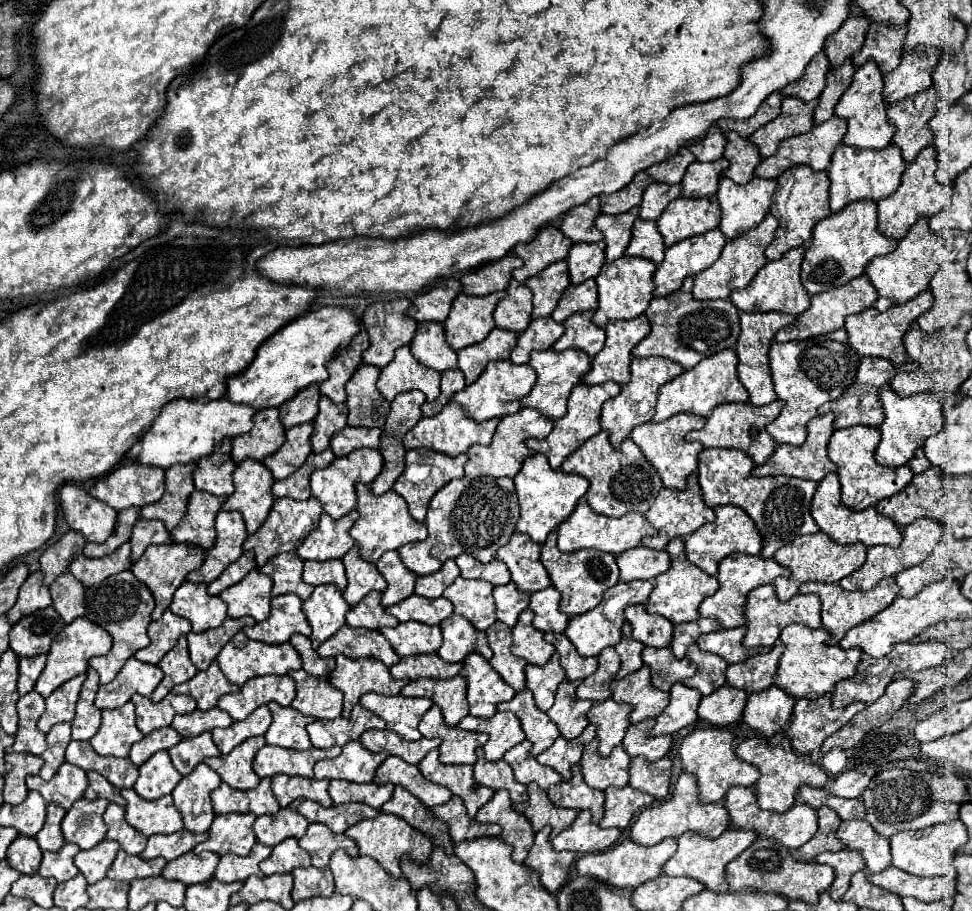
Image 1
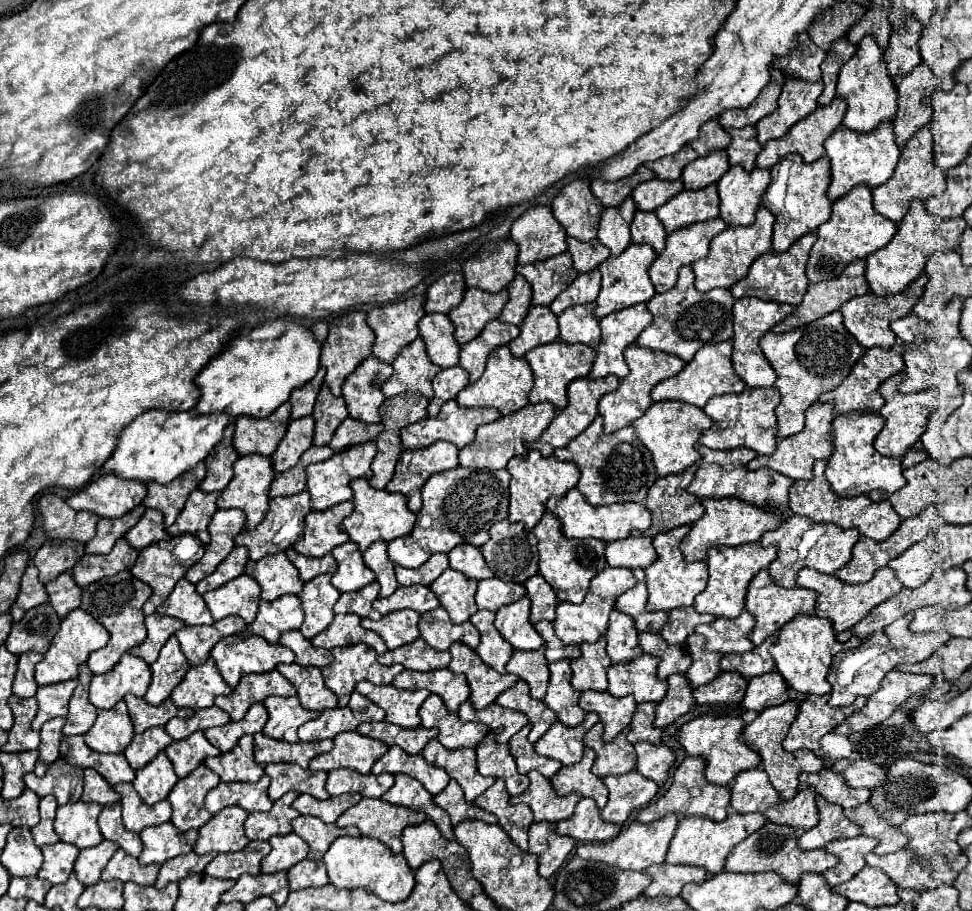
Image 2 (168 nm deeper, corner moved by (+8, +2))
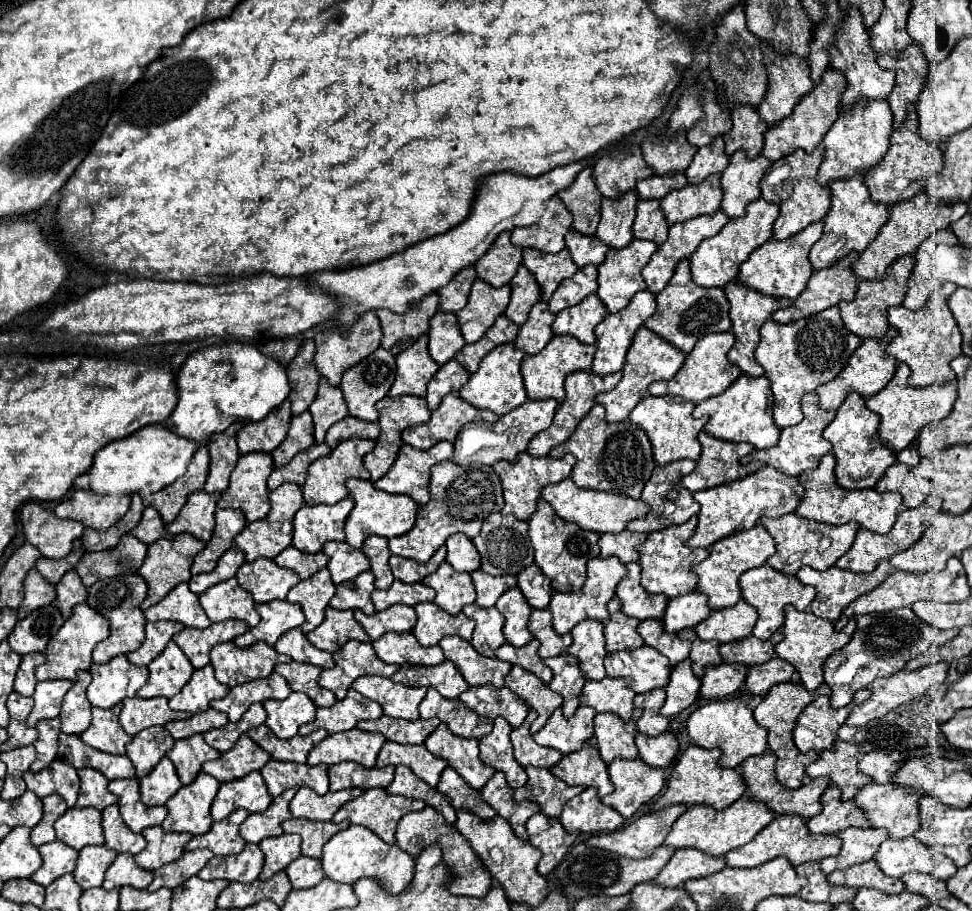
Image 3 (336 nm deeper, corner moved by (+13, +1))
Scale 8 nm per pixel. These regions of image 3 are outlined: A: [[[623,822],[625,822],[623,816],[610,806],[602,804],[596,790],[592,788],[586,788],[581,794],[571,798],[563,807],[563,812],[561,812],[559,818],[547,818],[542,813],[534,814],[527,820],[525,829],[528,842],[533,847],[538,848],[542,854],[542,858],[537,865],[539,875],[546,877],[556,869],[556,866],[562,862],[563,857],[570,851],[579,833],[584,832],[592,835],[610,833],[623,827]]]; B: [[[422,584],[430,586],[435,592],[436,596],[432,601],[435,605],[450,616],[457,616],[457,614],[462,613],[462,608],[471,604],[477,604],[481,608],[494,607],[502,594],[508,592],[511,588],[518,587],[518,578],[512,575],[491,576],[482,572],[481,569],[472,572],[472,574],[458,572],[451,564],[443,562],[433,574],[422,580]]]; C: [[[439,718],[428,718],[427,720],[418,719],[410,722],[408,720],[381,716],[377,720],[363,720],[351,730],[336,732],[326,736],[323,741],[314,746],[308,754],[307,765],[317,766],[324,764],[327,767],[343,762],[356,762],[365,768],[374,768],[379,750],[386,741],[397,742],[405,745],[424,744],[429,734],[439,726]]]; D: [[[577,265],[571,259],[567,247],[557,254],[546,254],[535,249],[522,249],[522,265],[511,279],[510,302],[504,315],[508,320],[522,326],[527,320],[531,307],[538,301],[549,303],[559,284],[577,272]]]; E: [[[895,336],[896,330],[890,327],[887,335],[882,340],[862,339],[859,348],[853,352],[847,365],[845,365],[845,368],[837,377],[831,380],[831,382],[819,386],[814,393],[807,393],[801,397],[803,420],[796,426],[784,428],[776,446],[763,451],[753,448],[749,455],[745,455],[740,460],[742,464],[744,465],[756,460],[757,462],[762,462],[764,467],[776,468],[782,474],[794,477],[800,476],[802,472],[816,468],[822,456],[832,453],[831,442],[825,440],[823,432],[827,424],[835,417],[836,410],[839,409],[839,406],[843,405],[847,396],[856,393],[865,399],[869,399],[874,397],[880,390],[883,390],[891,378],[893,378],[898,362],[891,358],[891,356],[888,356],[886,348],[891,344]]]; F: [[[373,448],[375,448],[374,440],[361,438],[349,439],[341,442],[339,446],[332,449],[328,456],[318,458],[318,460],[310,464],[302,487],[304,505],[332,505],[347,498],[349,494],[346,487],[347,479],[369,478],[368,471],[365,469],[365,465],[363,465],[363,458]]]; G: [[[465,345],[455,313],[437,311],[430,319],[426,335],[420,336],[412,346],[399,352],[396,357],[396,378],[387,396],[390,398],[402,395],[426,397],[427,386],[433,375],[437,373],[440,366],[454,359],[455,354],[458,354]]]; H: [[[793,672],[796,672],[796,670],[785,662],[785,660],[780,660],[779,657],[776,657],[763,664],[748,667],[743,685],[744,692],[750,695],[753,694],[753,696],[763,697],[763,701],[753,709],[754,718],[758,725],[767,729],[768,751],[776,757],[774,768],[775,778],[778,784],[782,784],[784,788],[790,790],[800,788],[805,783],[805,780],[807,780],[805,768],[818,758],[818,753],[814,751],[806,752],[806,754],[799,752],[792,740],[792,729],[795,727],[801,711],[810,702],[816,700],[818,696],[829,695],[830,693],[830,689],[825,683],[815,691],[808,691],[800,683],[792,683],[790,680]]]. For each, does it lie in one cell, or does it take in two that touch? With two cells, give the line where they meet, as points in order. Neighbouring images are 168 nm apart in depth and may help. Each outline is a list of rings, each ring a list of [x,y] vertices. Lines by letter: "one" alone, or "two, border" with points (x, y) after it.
A: two, border (559, 818), (560, 823), (567, 831), (578, 833)
B: two, border (470, 574), (475, 591), (474, 603)
C: two, border (356, 726), (358, 729), (378, 732), (386, 740)
D: two, border (522, 265), (530, 271), (534, 278), (539, 288), (540, 300)
E: two, border (814, 392), (818, 399), (817, 403), (821, 407), (835, 411)
F: one
G: two, border (426, 334), (428, 354), (439, 366)
H: two, border (789, 681), (775, 685), (763, 697)

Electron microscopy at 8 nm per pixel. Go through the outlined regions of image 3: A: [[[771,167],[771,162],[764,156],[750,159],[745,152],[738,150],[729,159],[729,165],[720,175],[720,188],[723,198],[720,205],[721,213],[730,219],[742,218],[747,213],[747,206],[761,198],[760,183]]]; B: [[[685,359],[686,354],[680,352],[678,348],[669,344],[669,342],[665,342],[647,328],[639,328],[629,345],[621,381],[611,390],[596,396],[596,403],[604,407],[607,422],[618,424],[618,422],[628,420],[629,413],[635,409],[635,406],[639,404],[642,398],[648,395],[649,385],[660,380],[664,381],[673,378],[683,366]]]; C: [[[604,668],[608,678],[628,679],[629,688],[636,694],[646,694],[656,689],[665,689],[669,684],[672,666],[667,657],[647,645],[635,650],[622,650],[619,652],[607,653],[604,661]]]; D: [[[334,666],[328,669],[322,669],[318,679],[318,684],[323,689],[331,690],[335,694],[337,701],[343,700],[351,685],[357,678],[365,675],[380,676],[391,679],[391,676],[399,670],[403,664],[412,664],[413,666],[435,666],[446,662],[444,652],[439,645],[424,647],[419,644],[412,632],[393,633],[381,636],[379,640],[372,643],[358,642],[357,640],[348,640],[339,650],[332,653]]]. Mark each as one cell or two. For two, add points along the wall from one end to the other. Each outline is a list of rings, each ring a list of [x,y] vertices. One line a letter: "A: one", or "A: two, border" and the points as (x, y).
A: one
B: one
C: one
D: two, border (372, 643), (372, 648), (381, 659), (389, 663), (396, 663), (399, 666)

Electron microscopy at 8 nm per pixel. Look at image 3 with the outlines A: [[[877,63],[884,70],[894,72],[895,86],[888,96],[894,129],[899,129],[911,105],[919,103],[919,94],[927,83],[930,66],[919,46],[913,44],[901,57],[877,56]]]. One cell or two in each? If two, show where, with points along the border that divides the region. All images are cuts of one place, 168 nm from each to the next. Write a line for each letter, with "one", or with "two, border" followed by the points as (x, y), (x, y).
A: one

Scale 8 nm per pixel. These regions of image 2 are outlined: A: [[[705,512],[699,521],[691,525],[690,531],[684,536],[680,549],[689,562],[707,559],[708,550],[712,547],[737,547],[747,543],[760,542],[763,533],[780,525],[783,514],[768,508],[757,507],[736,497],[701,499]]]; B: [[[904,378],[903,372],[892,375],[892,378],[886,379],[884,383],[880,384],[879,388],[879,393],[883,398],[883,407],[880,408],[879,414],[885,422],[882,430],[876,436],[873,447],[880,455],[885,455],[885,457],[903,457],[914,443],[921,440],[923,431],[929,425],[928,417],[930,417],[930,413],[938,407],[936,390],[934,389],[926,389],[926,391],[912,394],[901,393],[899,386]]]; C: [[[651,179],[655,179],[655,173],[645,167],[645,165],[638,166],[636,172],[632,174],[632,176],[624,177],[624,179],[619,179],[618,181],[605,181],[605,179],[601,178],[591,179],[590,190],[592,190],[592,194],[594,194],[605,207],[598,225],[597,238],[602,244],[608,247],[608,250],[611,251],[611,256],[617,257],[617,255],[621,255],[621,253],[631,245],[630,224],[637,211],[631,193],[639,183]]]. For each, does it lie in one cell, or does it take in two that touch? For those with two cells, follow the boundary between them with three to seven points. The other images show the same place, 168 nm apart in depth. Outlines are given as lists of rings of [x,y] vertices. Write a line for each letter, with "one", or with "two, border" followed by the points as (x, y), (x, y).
A: one
B: one
C: two, border (630, 195), (620, 204), (605, 208)

